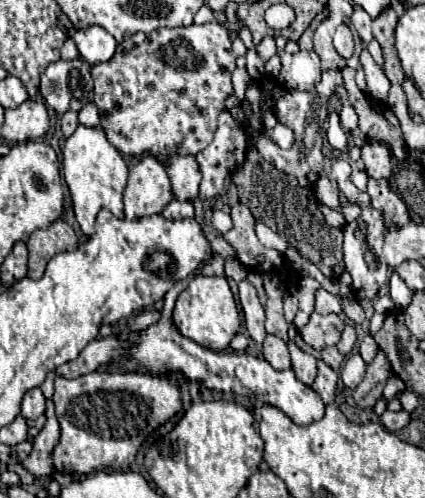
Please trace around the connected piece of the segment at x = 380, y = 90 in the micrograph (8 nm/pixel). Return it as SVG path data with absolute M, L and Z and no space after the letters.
M367 50L361 52L361 64L365 70L365 78L367 78L367 92L371 98L385 102L387 100L387 92L389 92L389 80L383 74L383 70L375 64L375 60L371 58L371 54Z

